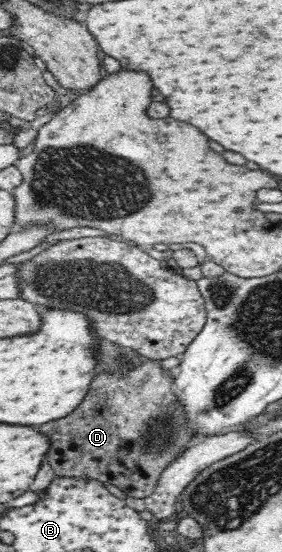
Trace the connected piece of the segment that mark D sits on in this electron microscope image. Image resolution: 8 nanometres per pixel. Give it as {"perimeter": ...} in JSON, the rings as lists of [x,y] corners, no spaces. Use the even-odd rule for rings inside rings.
{"perimeter":[[[132,350],[126,351],[124,359],[134,363],[136,368],[116,374],[97,374],[90,382],[84,402],[76,410],[66,418],[38,426],[38,430],[54,440],[50,442],[45,456],[56,477],[82,478],[112,484],[128,497],[143,499],[153,493],[162,472],[176,458],[176,452],[187,449],[197,439],[192,438],[188,421],[184,421],[184,408],[172,391],[175,371],[164,370],[159,361],[140,357]]]}

